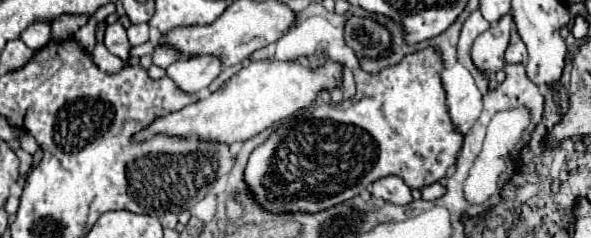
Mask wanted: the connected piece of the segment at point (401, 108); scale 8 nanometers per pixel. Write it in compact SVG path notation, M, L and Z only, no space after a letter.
M435 47L407 53L397 65L385 67L375 75L355 67L357 93L353 97L297 113L291 121L283 121L267 141L253 149L243 173L249 193L269 213L319 213L359 195L373 181L387 175L399 175L411 189L423 189L441 181L447 169L455 165L463 145L463 137L449 121L441 71L443 59Z

